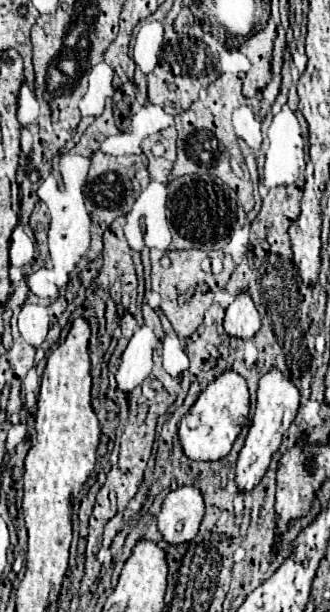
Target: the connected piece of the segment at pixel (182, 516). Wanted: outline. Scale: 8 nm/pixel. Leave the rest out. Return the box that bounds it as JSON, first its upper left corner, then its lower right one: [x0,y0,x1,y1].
[157,484,205,544]

